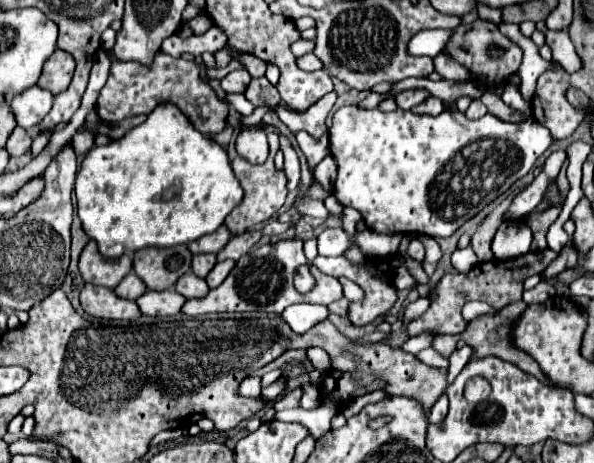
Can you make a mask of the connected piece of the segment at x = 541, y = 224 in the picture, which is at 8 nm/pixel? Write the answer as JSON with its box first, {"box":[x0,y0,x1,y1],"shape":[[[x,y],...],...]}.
{"box":[526,204,562,250],"shape":[[[562,204],[554,206],[554,210],[548,210],[546,214],[536,214],[534,218],[530,218],[530,222],[526,222],[526,224],[530,226],[532,234],[534,234],[534,246],[532,246],[532,250],[542,250],[542,248],[546,248],[546,232],[548,232],[550,224],[558,218],[560,206],[562,206]]]}

